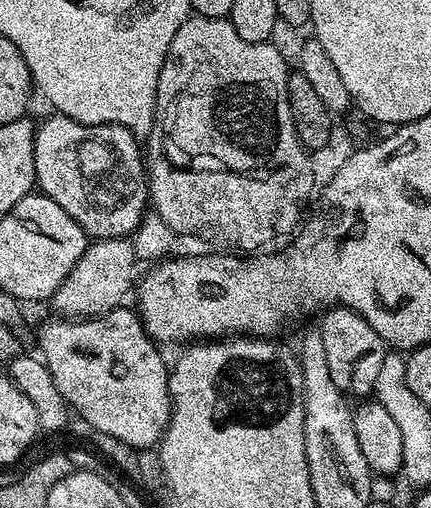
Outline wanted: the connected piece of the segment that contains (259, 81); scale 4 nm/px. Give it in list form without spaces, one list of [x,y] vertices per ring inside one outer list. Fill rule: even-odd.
[[[190,16],[185,23],[179,28],[179,32],[175,32],[175,40],[171,40],[171,48],[167,48],[167,56],[163,60],[163,68],[159,72],[159,84],[157,85],[157,103],[155,104],[155,120],[153,121],[153,127],[150,128],[147,135],[147,142],[149,142],[149,150],[147,146],[147,198],[151,203],[151,210],[158,214],[163,220],[163,223],[170,226],[173,232],[177,236],[182,234],[190,234],[193,238],[202,238],[205,242],[214,242],[214,247],[224,248],[229,252],[257,252],[265,246],[268,242],[273,242],[276,238],[281,238],[284,234],[292,235],[294,231],[298,229],[299,223],[302,221],[303,213],[301,209],[305,206],[305,201],[309,198],[309,193],[313,190],[313,166],[309,163],[311,158],[310,151],[306,150],[302,146],[299,136],[295,132],[295,124],[293,123],[293,117],[291,116],[291,104],[287,100],[287,80],[291,73],[291,67],[285,63],[285,58],[279,51],[273,47],[272,41],[267,42],[248,42],[243,40],[243,36],[239,36],[239,32],[235,32],[235,28],[229,23],[228,17],[223,18],[202,18],[200,16]],[[213,166],[213,170],[217,174],[213,174],[209,178],[209,182],[213,186],[217,186],[217,190],[201,190],[201,185],[204,184],[205,178],[201,175],[201,170],[209,170]]]

